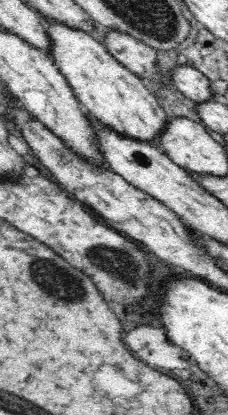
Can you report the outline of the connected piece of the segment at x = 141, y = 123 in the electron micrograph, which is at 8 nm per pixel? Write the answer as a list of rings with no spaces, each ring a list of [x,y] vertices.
[[[43,19],[47,35],[51,38],[51,58],[72,87],[86,114],[119,135],[136,141],[148,141],[160,148],[159,135],[164,132],[170,118],[166,117],[149,85],[120,64],[106,46],[86,31],[73,29],[52,19]]]

